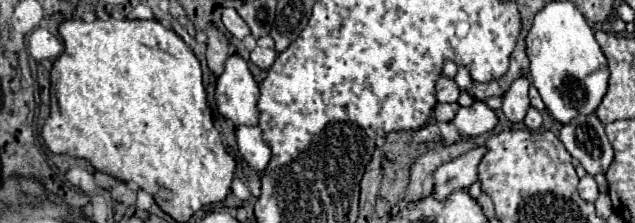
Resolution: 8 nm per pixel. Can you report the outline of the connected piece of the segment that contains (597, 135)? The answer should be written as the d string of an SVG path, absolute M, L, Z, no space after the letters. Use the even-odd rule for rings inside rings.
M596 114L576 116L570 124L562 126L560 140L572 158L576 158L590 176L604 174L614 158L604 124Z

